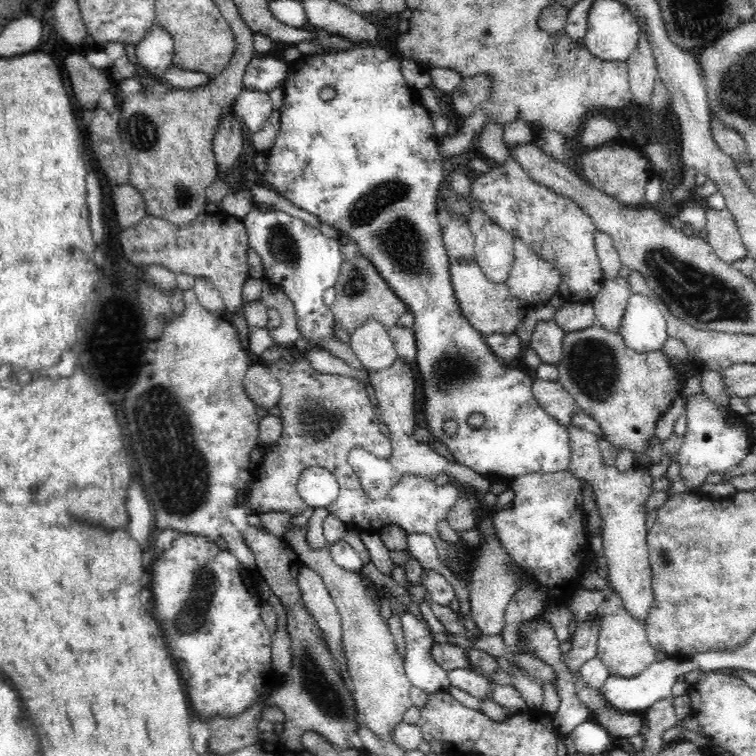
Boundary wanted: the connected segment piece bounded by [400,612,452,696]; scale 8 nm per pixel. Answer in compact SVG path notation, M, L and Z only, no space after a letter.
M410 612L400 616L400 624L404 630L404 644L406 644L406 674L412 682L412 688L420 688L426 694L436 692L450 692L450 678L448 670L432 658L432 630L424 618L418 618Z

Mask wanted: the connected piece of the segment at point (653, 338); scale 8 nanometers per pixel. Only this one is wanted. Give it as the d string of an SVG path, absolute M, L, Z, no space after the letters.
M632 294L626 306L620 334L626 346L638 354L652 354L664 348L668 336L668 322L648 296Z

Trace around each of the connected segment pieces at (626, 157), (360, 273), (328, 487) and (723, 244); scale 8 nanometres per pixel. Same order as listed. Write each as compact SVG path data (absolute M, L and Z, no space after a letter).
M606 142L602 148L584 150L580 156L582 176L600 192L616 198L622 206L634 206L644 202L644 186L650 178L650 164L644 154L632 146Z
M360 254L352 260L342 262L340 278L334 288L336 288L336 302L332 304L332 314L334 314L336 326L340 330L346 330L348 334L354 334L364 322L370 322L372 318L376 322L382 322L382 326L386 326L386 332L388 332L392 326L398 326L398 320L408 312L406 304L402 304L402 300L398 300L396 292L380 276L374 262Z
M310 466L300 472L296 490L304 500L304 506L316 510L316 508L328 508L336 504L340 494L340 484L330 470L320 466Z
M708 210L708 220L706 220L706 234L708 234L708 244L712 250L718 254L722 262L736 262L748 256L748 248L742 242L742 234L738 230L738 224L730 210Z

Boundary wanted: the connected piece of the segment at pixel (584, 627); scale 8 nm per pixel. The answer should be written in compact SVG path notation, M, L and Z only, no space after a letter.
M598 618L594 622L578 622L572 626L570 640L572 650L568 656L562 656L562 662L572 674L578 674L584 662L598 658Z

